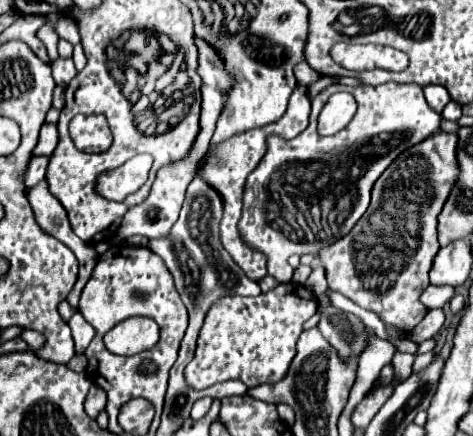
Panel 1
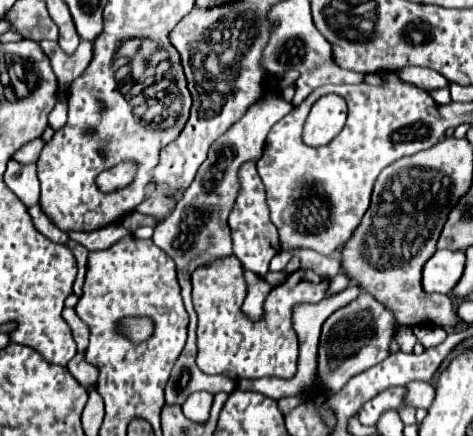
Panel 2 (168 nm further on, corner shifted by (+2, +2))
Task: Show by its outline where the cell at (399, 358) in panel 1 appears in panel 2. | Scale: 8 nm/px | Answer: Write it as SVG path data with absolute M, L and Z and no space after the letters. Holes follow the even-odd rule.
M398 325L394 340L400 345L400 351L404 351L404 353L412 353L412 349L416 345L412 327L406 327L406 325Z

